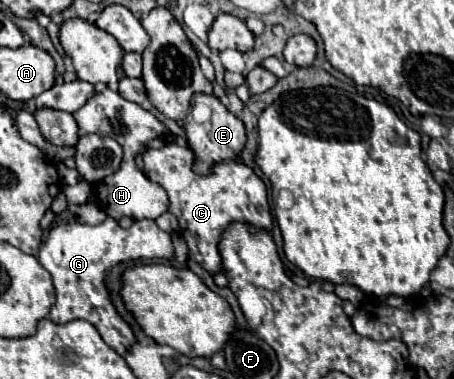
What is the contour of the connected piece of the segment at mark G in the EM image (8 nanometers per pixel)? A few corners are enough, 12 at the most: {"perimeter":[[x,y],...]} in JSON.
{"perimeter":[[155,220],[53,226],[37,256],[57,324],[87,320],[123,356],[135,342],[107,266],[173,258]]}

